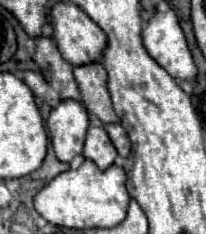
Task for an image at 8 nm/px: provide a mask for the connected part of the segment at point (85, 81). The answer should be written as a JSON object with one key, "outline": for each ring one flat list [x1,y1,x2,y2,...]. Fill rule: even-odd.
{"outline":[[90,63,74,69,76,83,82,91,82,101,86,109,96,115,104,125,106,123,118,123,118,115,112,109,110,93,108,93,108,73,104,65,100,63]]}

